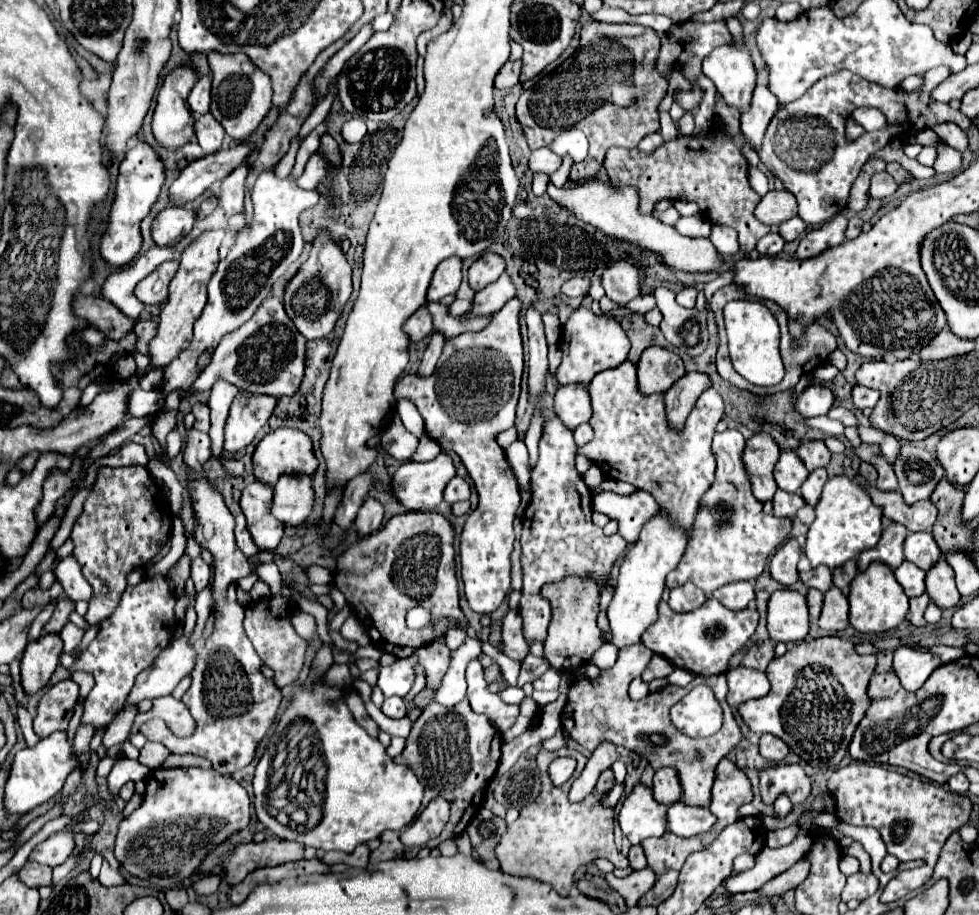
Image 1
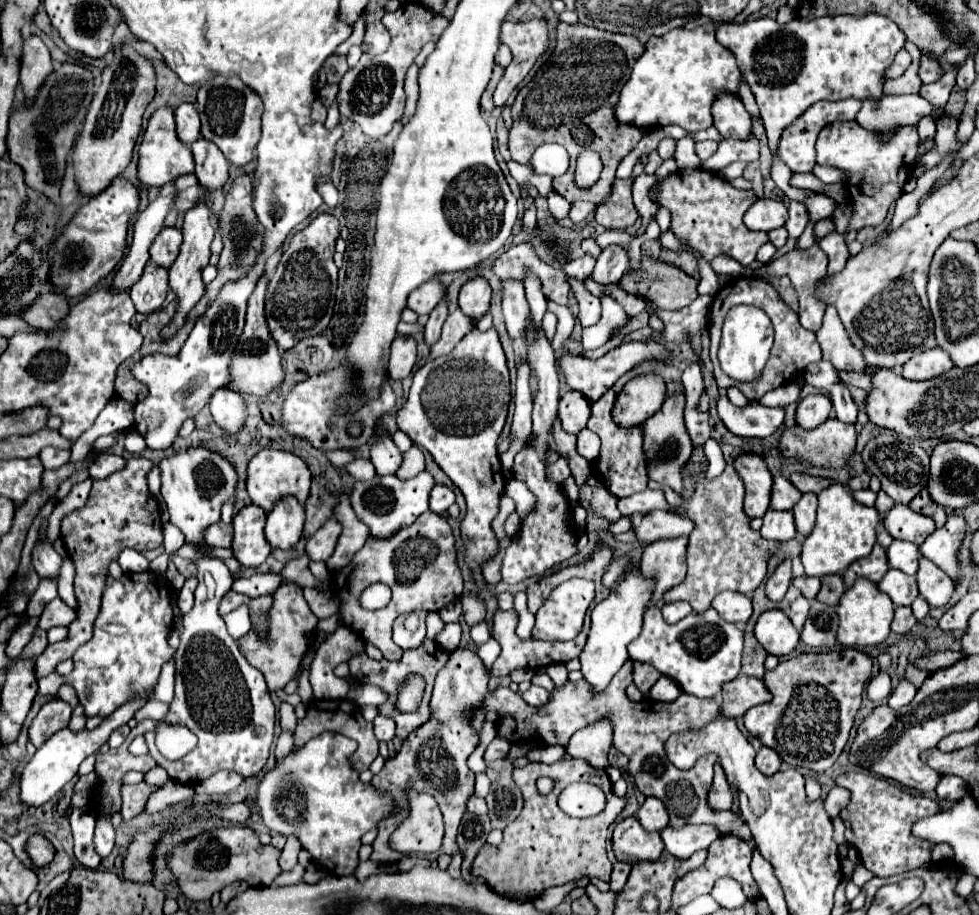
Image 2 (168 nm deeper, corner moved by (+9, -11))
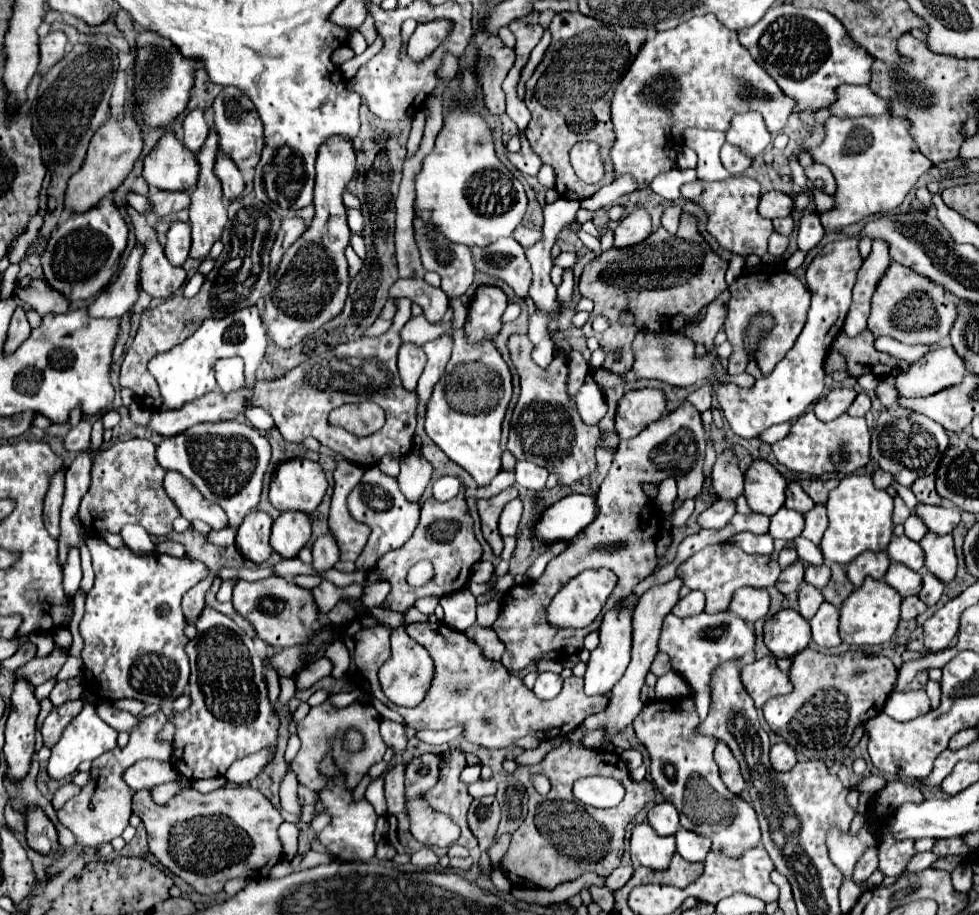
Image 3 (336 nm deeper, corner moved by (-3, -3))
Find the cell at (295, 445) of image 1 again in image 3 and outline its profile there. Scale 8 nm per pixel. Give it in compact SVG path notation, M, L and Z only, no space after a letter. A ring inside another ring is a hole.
M292 459L278 467L278 471L272 479L272 485L270 485L270 503L278 511L300 511L300 513L310 515L320 505L320 501L326 493L326 487L328 487L326 475L316 461Z

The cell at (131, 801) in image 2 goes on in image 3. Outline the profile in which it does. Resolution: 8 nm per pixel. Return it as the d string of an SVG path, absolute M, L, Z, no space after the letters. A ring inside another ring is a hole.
M188 787L168 805L156 805L150 797L150 791L144 789L134 795L134 813L144 821L146 831L150 831L150 853L202 895L214 895L222 891L224 883L234 877L262 879L282 857L278 827L284 819L280 811L258 789L252 787L222 787L208 795L202 795L194 787Z

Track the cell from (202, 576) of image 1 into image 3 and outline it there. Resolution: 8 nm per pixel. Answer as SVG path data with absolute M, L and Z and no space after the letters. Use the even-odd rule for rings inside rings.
M206 577L200 583L196 583L196 587L186 591L182 599L182 611L186 619L194 621L196 617L200 617L200 611L204 611L204 595L210 589L210 585L212 585L212 577Z

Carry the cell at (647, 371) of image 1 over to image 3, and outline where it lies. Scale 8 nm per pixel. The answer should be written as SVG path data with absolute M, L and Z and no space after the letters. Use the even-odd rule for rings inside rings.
M638 389L628 391L616 409L614 431L620 439L632 439L650 423L658 421L664 415L666 397L658 389Z

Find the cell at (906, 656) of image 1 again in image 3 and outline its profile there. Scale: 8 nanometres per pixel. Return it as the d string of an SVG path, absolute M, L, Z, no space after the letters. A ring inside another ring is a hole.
M908 691L904 695L890 695L884 713L900 723L912 721L930 711L930 699L926 691Z

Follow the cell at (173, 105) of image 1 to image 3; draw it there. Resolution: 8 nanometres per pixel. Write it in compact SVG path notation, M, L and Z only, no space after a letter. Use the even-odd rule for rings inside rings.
M166 131L144 159L142 177L148 185L164 191L188 191L196 185L198 171L196 155L188 151L172 131Z

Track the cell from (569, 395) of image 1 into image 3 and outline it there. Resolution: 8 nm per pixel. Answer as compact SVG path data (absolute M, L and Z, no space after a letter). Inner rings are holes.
M588 379L582 389L578 391L578 395L574 397L576 401L576 407L578 407L578 413L582 415L584 423L586 425L598 425L598 421L606 415L608 411L608 405L606 405L606 399L604 399L604 393L602 389L592 381Z

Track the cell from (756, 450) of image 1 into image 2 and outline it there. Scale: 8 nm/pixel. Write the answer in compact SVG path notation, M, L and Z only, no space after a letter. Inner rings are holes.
M740 453L734 461L734 469L744 481L746 497L744 511L748 517L764 517L770 507L770 489L772 489L772 473L766 467L764 457L756 453Z

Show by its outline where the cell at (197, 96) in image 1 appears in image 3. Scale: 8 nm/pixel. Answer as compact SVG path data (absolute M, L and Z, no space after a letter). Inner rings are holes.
M200 109L190 111L188 117L184 119L184 139L182 139L184 147L190 149L192 153L196 153L204 145L208 131L210 131L210 127L204 121L204 113Z

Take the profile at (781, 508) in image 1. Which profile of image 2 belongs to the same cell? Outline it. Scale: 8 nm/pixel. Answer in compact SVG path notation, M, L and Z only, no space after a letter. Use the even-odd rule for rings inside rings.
M768 509L766 515L764 515L764 525L760 529L760 535L764 539L776 539L776 541L788 541L788 539L792 539L796 535L792 511Z

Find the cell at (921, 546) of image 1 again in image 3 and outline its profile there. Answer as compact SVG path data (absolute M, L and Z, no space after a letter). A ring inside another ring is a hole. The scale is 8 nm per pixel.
M906 535L904 537L894 537L890 541L890 545L886 547L886 555L890 557L890 561L904 563L912 571L922 571L922 567L924 567L922 547L918 547L918 543L908 539Z

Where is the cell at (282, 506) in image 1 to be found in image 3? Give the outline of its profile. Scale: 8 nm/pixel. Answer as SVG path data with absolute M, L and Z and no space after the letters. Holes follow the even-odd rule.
M284 511L272 525L270 545L282 559L296 559L310 539L310 517L298 511Z

